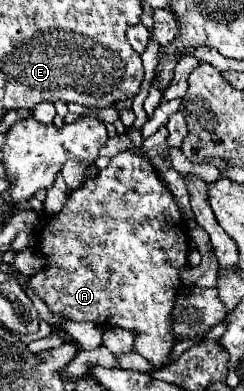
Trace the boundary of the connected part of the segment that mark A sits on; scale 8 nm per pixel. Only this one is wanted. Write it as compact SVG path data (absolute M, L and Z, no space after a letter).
M122 152L122 154L114 156L110 160L108 168L104 168L96 178L88 178L82 188L72 190L62 212L48 220L46 232L38 232L38 246L40 246L40 252L44 254L48 266L46 266L46 270L42 270L30 278L30 288L34 288L40 294L40 298L46 302L46 306L52 312L64 316L64 320L74 320L74 322L90 320L90 322L96 322L100 326L118 326L118 328L130 330L136 334L134 352L144 356L154 368L164 368L172 362L170 352L172 352L174 344L178 342L178 336L174 336L174 330L172 330L172 310L174 310L174 300L176 300L178 292L182 292L182 288L184 288L180 272L188 264L188 258L186 258L188 256L188 232L186 232L186 222L182 218L182 212L174 204L174 196L170 196L170 192L158 180L154 166L146 158L140 158L138 154L132 154L132 152Z

